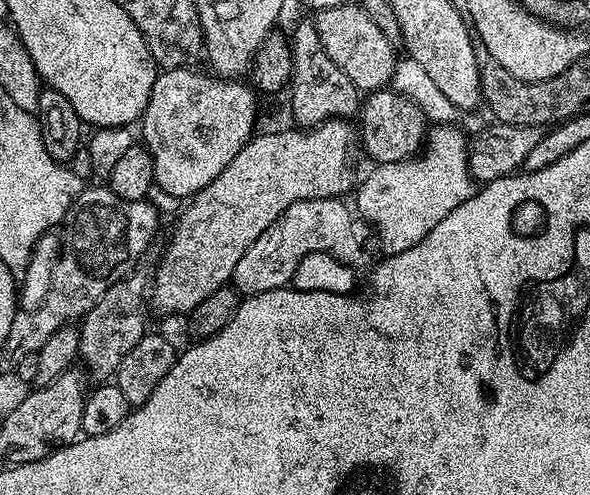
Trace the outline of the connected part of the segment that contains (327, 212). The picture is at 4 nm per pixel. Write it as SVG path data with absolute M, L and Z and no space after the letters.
M340 198L295 201L295 205L288 207L270 227L263 229L263 233L259 233L259 237L255 237L255 245L251 245L251 249L247 249L247 253L243 253L239 265L235 265L235 273L231 280L232 286L245 297L267 293L271 289L288 287L295 277L295 269L298 268L299 261L302 261L303 257L309 253L319 253L320 251L327 251L346 264L356 264L359 242L354 238L353 231L349 231L349 218L353 215L350 204L348 207Z

